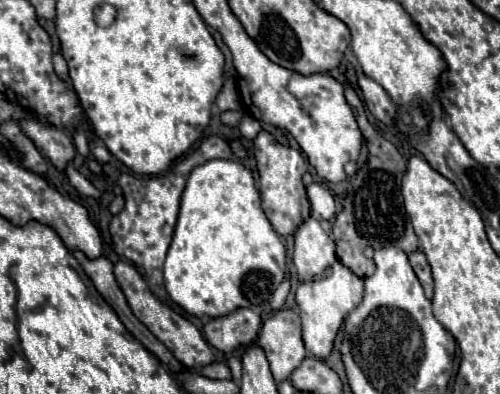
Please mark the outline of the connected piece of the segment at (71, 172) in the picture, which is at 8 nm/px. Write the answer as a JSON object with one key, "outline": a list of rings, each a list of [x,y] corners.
{"outline":[[[69,162],[65,172],[70,184],[83,196],[94,198],[100,201],[101,194],[93,184],[80,174],[74,167],[73,162]]]}

